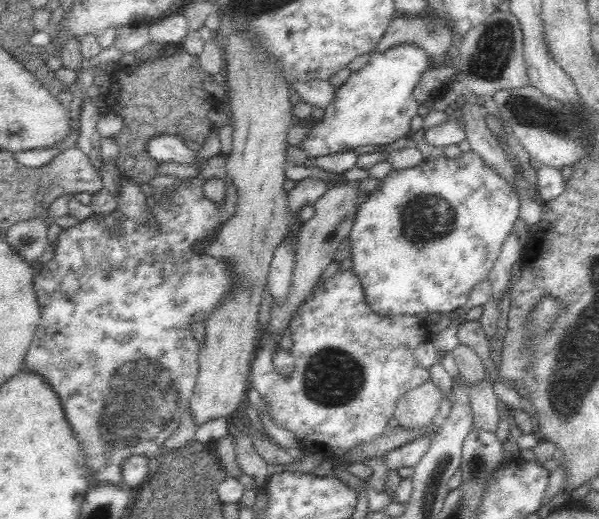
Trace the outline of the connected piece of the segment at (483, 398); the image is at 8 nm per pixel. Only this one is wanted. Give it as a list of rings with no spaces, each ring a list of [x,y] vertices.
[[[485,380],[469,386],[469,390],[471,390],[469,400],[471,400],[473,429],[495,433],[500,422],[500,411],[493,387]]]

